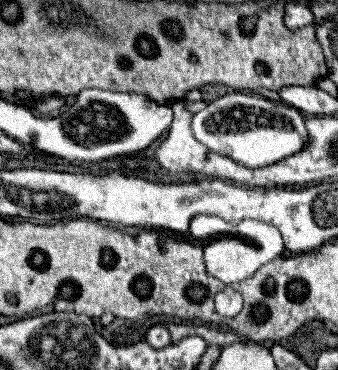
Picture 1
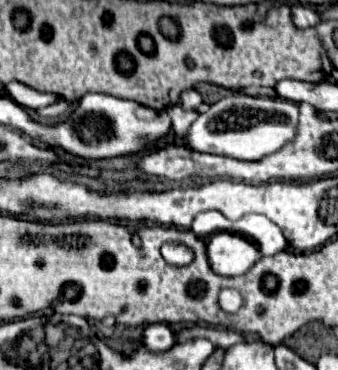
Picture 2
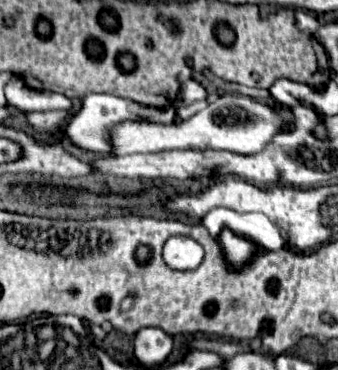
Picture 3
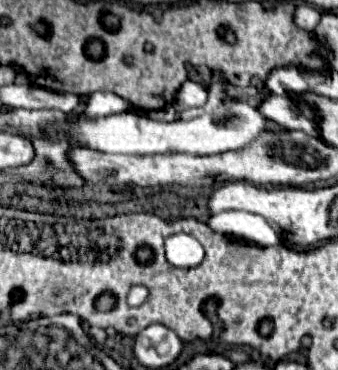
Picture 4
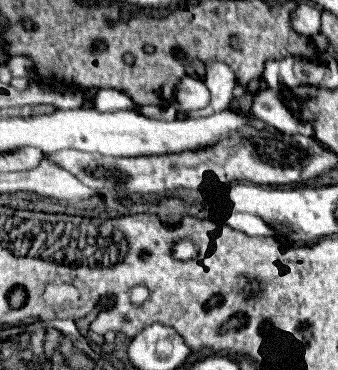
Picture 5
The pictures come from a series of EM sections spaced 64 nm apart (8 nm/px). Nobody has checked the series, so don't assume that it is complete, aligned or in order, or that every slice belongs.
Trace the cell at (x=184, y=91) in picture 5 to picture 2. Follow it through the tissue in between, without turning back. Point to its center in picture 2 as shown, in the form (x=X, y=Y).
(x=190, y=100)

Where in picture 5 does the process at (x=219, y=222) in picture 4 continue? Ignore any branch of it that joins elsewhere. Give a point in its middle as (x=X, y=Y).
(x=251, y=225)

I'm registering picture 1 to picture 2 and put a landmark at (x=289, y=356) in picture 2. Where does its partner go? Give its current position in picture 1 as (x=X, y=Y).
(x=289, y=361)

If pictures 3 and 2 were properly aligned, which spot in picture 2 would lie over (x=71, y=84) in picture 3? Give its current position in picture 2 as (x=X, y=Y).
(x=73, y=84)

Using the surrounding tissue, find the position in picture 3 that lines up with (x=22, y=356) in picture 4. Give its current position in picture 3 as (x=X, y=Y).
(x=25, y=357)

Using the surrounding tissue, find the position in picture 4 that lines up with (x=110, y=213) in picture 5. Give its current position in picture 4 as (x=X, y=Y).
(x=110, y=213)

